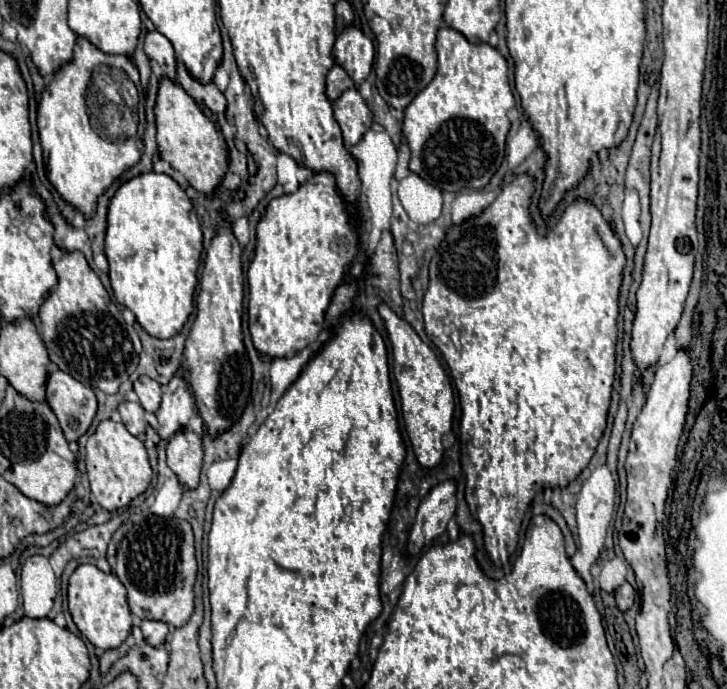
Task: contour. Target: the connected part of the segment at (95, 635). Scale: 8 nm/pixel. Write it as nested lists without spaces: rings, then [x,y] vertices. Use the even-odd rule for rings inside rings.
[[[79,565],[69,579],[69,613],[77,629],[99,649],[117,649],[131,633],[133,621],[127,607],[127,591],[113,573],[103,573],[95,565]]]

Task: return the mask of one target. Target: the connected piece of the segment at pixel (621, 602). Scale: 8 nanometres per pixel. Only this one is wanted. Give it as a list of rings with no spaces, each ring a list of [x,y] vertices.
[[[623,583],[617,591],[615,591],[615,601],[617,601],[617,607],[619,611],[627,611],[631,605],[633,605],[633,587],[629,583]]]

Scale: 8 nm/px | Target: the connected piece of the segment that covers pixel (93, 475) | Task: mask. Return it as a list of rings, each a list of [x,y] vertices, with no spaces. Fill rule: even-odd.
[[[111,419],[101,421],[93,437],[89,437],[85,465],[91,483],[91,493],[95,495],[97,503],[111,513],[139,497],[149,487],[153,473],[143,441],[139,437],[133,437],[123,423],[115,423]]]

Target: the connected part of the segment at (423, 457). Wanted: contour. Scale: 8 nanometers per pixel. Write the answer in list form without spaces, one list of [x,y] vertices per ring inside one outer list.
[[[385,303],[377,305],[379,315],[385,321],[393,355],[393,371],[399,383],[401,395],[401,411],[405,429],[413,443],[413,451],[417,461],[423,467],[435,467],[443,455],[443,437],[451,431],[451,417],[453,417],[453,389],[449,377],[445,375],[437,355],[421,341],[415,329],[403,321],[395,311],[391,311]]]

